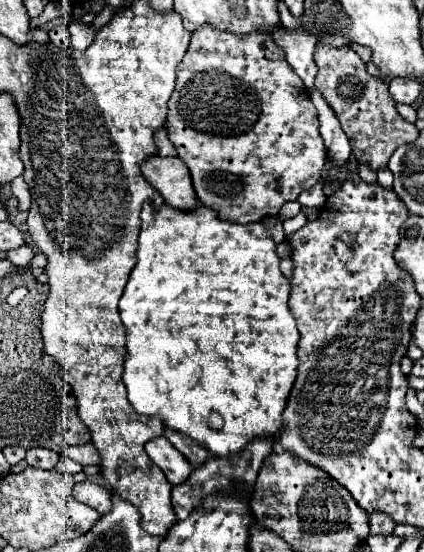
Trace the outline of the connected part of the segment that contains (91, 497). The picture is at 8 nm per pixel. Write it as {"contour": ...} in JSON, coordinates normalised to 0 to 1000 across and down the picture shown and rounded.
{"contour":[[[198,870],[189,877],[175,877],[175,899],[179,899],[184,909],[198,909],[198,913],[217,917],[236,931],[259,928],[259,917],[264,917],[259,891],[250,884],[241,884],[236,877],[226,877],[226,873]]]}

